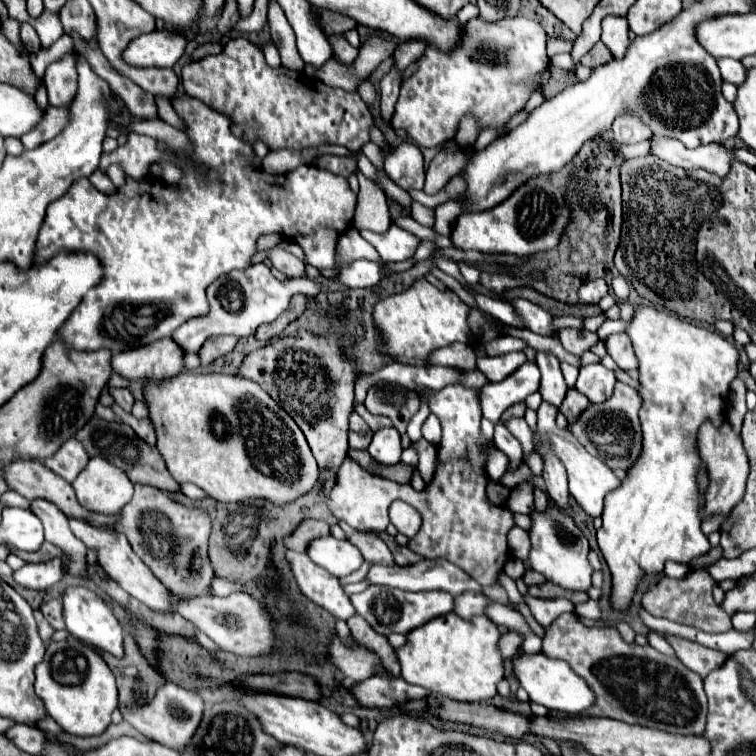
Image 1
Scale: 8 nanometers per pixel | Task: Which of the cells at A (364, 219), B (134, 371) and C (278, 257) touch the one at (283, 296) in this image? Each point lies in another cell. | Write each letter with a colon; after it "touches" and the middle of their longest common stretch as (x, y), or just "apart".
A: apart
B: touches (178, 345)
C: touches (296, 277)

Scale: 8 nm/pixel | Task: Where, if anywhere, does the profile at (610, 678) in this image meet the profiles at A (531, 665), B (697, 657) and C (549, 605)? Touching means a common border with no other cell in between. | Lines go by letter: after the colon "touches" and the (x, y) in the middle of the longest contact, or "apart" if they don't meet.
A: touches (577, 675)
B: touches (689, 668)
C: touches (558, 617)

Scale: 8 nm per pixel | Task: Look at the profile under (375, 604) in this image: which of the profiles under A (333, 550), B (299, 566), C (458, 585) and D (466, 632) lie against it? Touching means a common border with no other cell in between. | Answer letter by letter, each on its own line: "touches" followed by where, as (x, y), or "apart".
A: apart
B: touches (351, 604)
C: touches (411, 590)
D: touches (429, 620)

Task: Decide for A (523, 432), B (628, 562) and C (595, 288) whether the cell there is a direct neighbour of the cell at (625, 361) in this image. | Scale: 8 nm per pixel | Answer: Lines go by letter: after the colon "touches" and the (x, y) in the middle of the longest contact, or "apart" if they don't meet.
A: apart
B: touches (633, 349)
C: apart

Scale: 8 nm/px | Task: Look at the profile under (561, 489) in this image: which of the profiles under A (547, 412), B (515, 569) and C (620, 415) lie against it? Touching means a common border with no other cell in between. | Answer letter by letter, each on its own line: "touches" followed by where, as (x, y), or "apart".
A: touches (565, 471)
B: apart
C: apart

